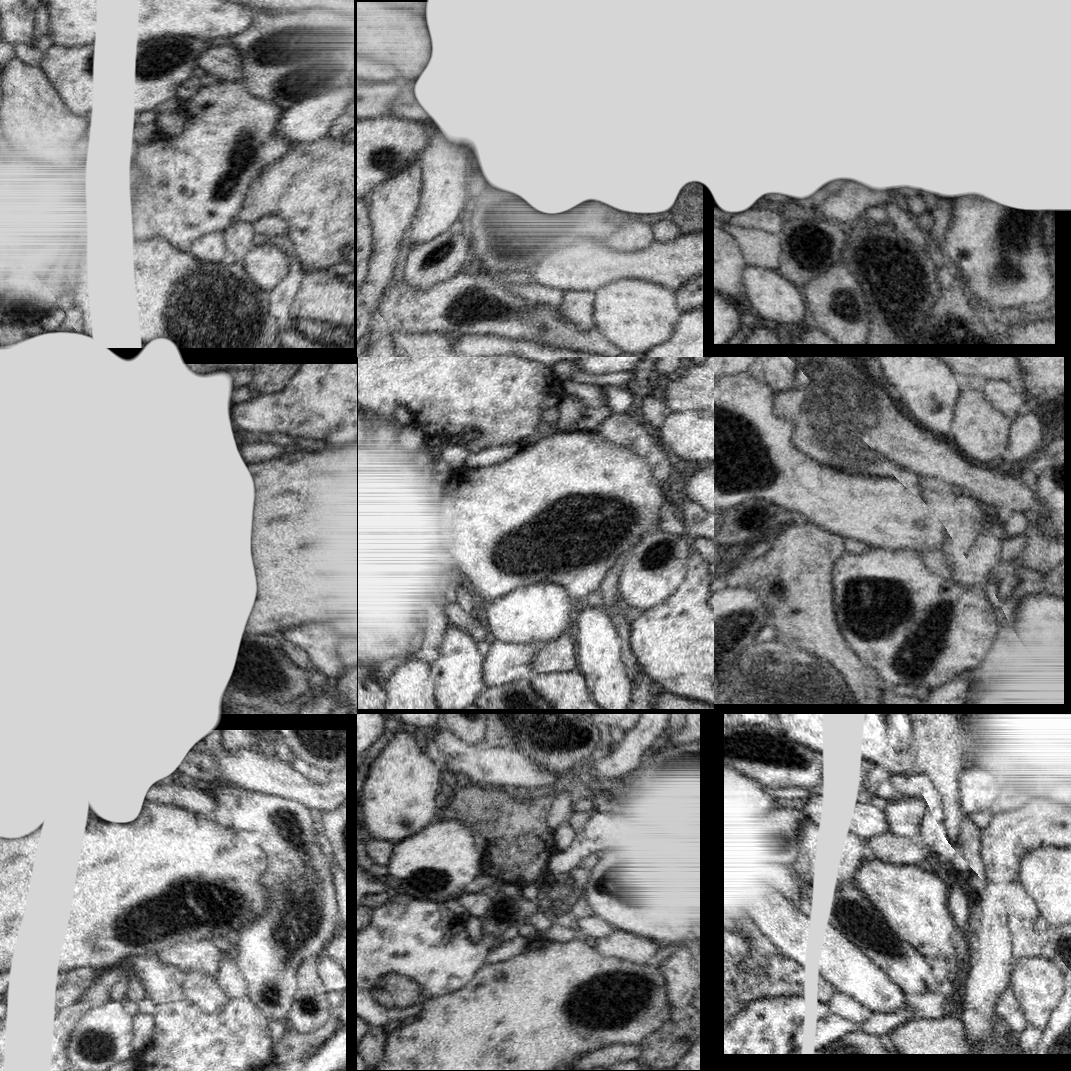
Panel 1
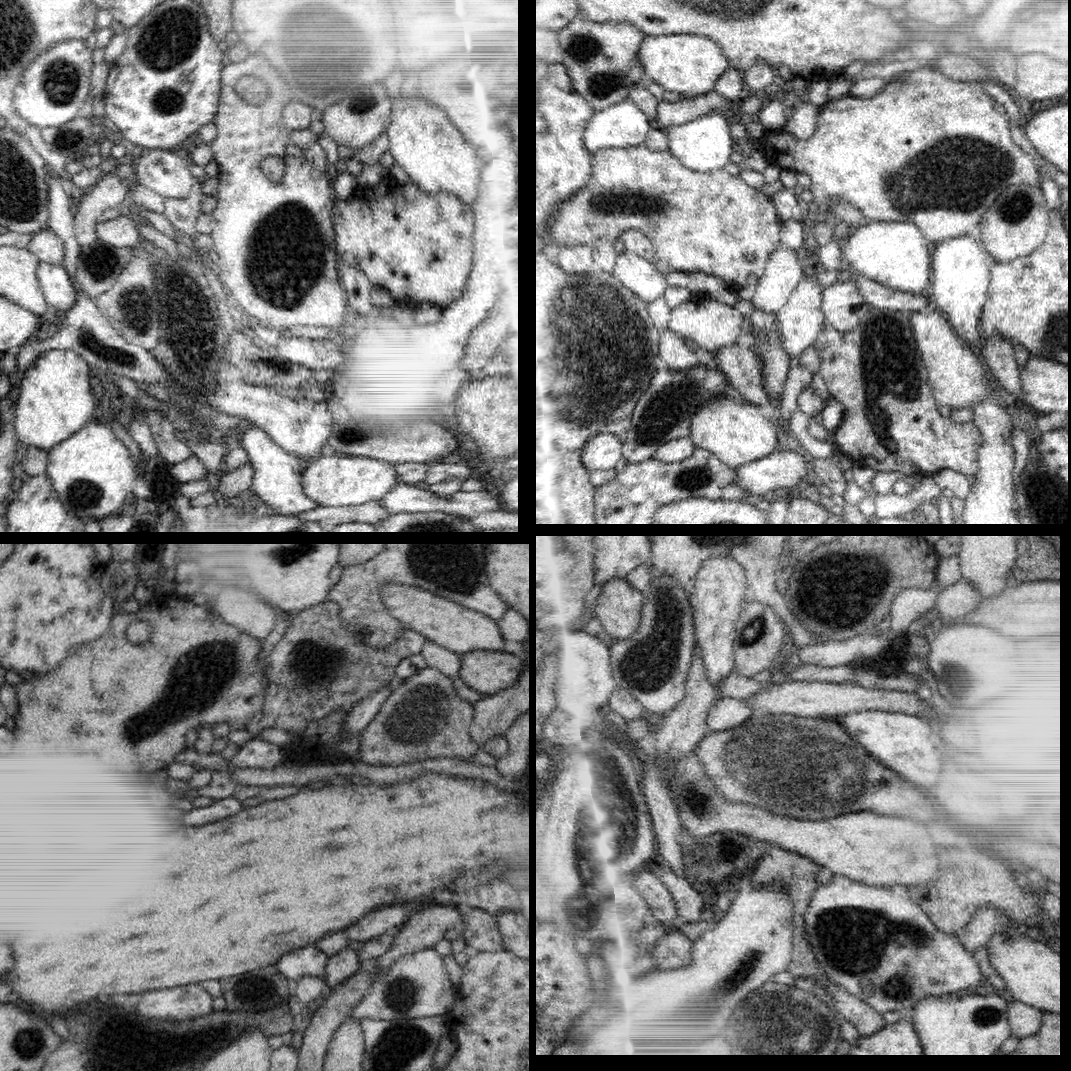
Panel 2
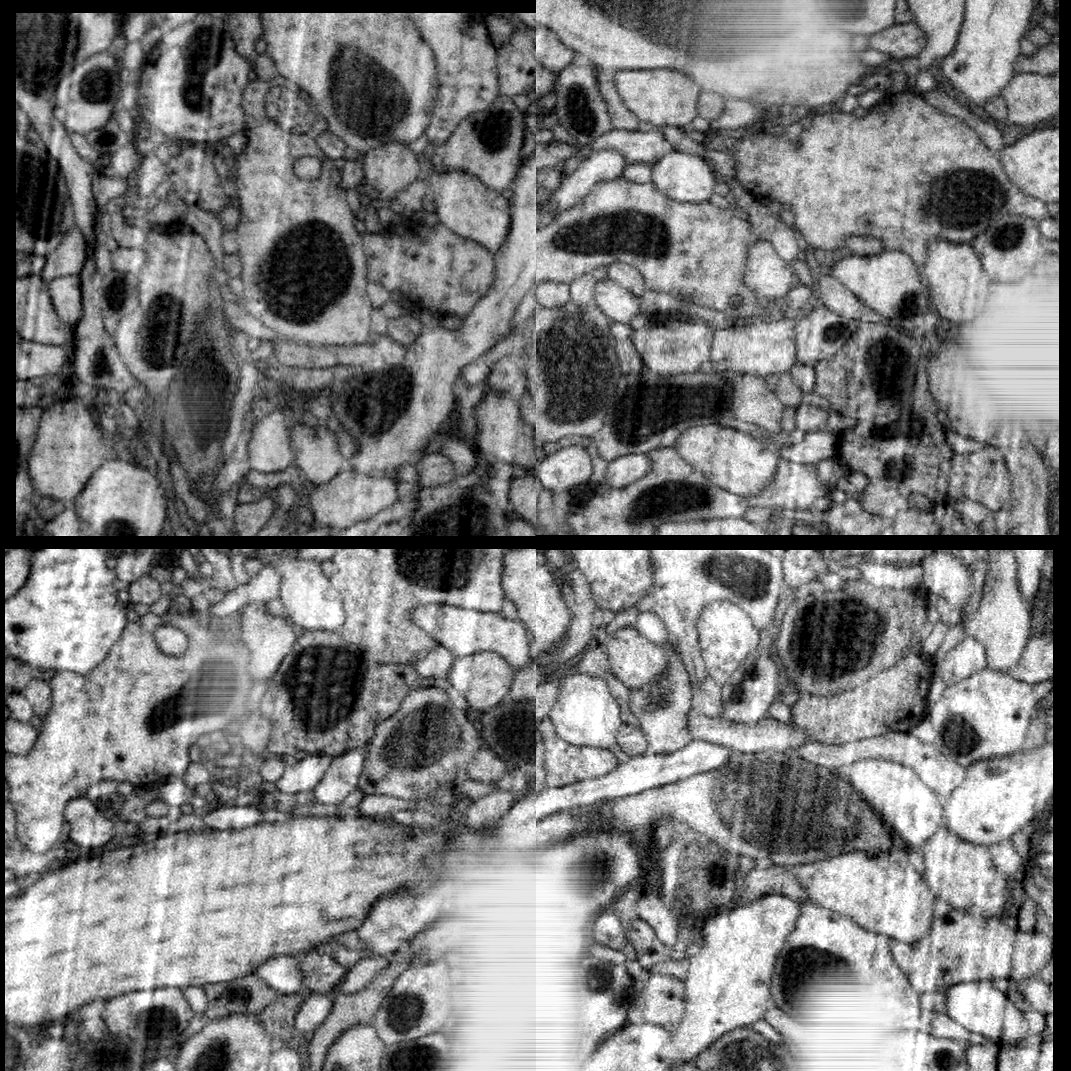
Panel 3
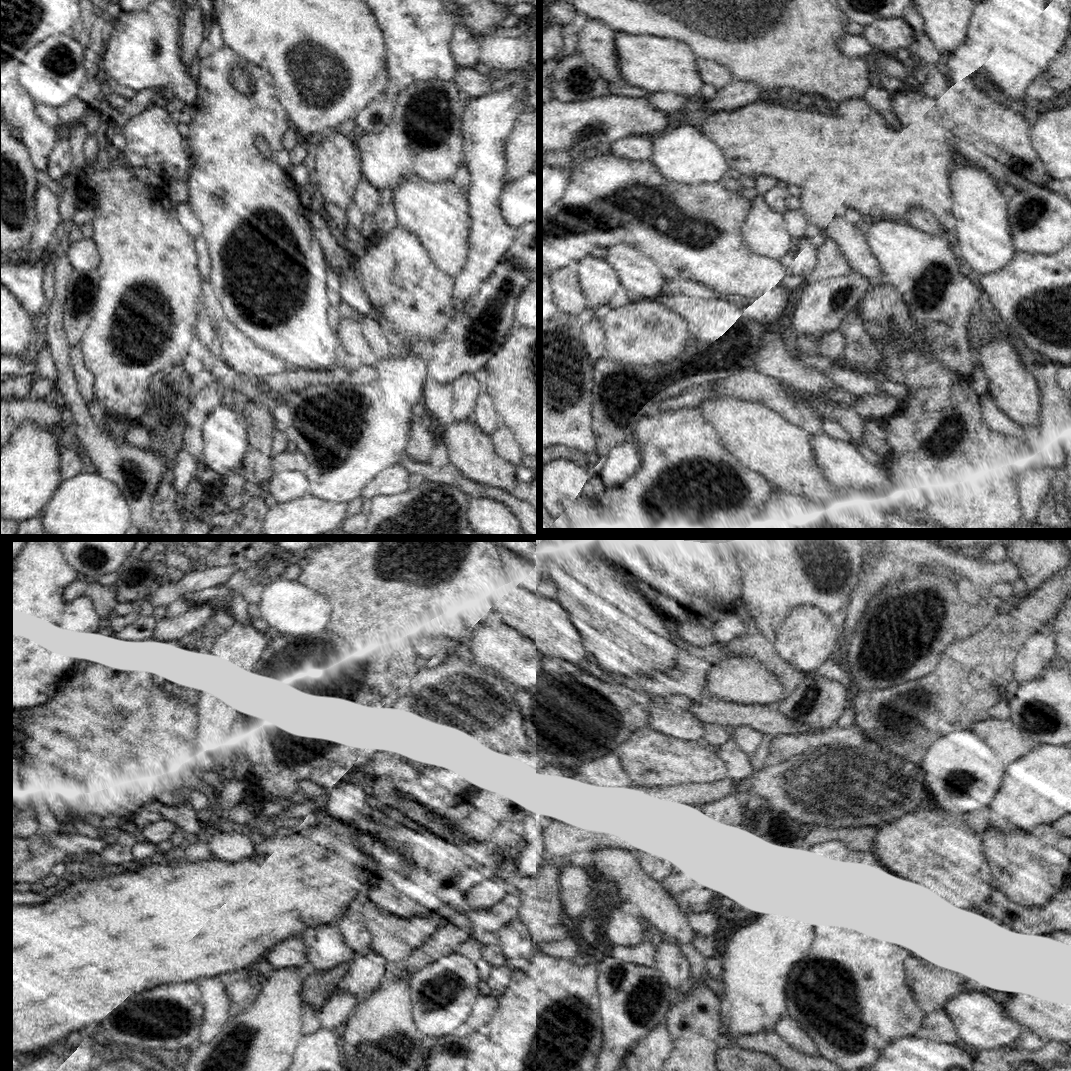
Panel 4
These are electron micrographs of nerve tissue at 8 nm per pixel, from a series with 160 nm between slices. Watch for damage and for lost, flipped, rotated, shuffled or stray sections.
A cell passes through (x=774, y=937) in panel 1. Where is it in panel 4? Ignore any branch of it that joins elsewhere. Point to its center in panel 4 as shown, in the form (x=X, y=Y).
(x=543, y=623)

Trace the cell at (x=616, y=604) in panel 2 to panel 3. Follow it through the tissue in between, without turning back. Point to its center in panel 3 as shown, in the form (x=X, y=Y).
(x=637, y=662)

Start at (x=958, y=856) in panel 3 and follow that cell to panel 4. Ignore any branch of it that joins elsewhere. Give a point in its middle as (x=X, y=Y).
(x=1032, y=867)

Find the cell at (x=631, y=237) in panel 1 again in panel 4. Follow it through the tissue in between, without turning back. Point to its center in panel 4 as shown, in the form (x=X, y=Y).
(x=1038, y=651)

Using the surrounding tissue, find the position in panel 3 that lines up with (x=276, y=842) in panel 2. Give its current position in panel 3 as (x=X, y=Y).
(x=281, y=849)

